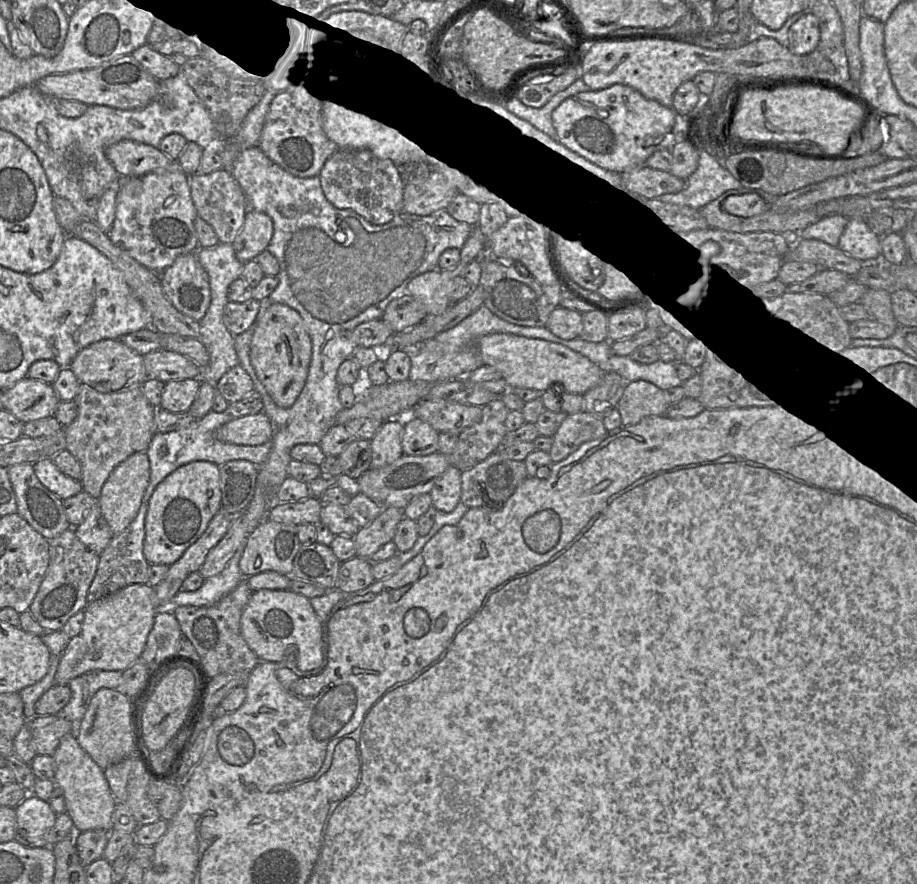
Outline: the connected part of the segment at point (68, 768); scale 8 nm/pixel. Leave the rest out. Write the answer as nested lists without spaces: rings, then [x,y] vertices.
[[[75,730],[64,735],[53,754],[54,782],[63,790],[66,813],[73,822],[75,832],[88,830],[110,831],[116,800],[102,770],[80,746]]]

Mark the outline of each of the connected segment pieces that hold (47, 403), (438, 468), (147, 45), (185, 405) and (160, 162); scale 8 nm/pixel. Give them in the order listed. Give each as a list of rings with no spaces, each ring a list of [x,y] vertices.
[[[28,376],[2,392],[3,408],[23,423],[53,416],[60,402],[52,384]]]
[[[439,451],[428,455],[403,454],[400,458],[385,467],[369,469],[363,473],[358,478],[360,492],[383,507],[404,509],[413,497],[429,493],[435,482],[450,464],[450,456]]]
[[[148,40],[133,55],[157,80],[174,77],[181,69],[173,57],[162,54]]]
[[[199,377],[167,382],[162,394],[161,408],[171,413],[187,412],[199,392],[201,381]]]
[[[122,140],[105,150],[105,155],[121,177],[140,177],[155,171],[178,171],[180,164],[158,148]]]

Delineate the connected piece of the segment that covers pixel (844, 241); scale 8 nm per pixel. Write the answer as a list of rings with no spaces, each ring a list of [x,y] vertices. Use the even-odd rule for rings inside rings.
[[[848,219],[837,248],[861,264],[870,263],[880,254],[880,239],[863,221]]]

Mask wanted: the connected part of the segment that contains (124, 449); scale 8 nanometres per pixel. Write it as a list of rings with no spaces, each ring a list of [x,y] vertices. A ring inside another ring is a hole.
[[[81,384],[75,399],[78,416],[64,427],[66,450],[81,464],[83,490],[98,499],[111,472],[129,456],[147,451],[157,433],[155,408],[143,393],[142,385],[126,391],[102,393]]]

